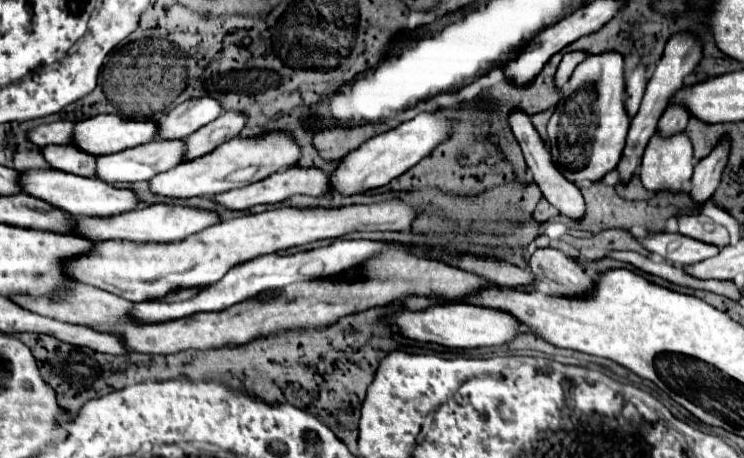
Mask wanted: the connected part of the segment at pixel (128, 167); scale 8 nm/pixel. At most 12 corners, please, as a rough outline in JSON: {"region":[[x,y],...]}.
{"region":[[153,140],[99,156],[95,176],[151,180],[185,160],[185,140]]}

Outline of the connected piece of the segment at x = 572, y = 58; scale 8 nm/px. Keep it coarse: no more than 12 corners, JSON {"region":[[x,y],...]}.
{"region":[[585,50],[563,54],[555,78],[557,90],[571,78],[573,70],[585,58]]}

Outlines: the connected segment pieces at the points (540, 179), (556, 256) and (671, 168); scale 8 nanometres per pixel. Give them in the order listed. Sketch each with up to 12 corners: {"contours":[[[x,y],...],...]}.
{"contours":[[[529,114],[509,126],[531,178],[561,214],[579,218],[581,190],[563,176]],[[537,248],[527,266],[557,282],[551,294],[581,294],[593,276],[555,248]],[[687,132],[645,146],[639,174],[647,190],[683,190],[695,168]]]}

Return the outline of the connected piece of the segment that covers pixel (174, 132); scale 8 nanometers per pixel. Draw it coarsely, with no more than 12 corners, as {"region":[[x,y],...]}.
{"region":[[191,98],[159,120],[161,138],[185,138],[213,122],[223,104]]}

